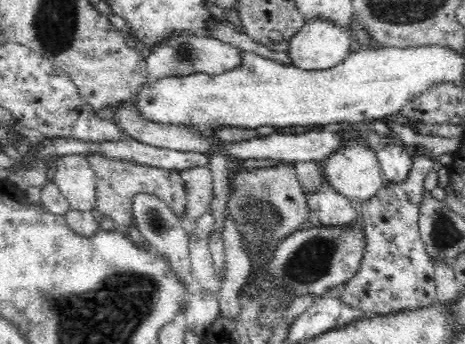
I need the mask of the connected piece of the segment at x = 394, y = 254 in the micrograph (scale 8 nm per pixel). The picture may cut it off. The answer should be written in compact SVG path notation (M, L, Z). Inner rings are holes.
M412 149L412 166L406 180L387 182L362 204L366 249L358 272L343 286L342 302L374 315L387 315L436 303L435 268L420 237L419 212L426 174L435 158L424 149Z

